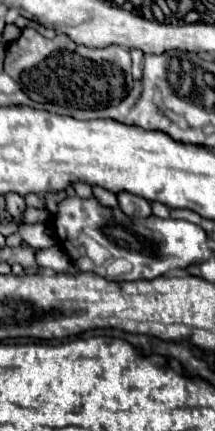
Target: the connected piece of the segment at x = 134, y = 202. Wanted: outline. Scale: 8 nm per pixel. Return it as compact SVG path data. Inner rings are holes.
M122 191L118 193L118 205L120 209L130 215L130 217L150 217L152 215L152 209L150 209L150 203L138 195L132 195L128 191Z

